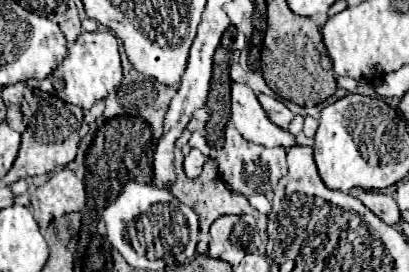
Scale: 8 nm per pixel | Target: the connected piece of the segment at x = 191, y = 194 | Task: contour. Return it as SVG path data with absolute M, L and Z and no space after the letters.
M177 146L177 150L175 150L177 182L173 184L171 192L173 192L173 194L175 194L183 204L191 206L191 208L197 212L197 216L199 216L199 232L201 232L201 236L207 236L207 234L209 234L209 226L211 226L211 224L213 224L213 220L217 220L219 216L225 216L225 214L253 214L253 216L255 216L255 220L257 220L259 236L261 236L261 240L263 240L263 244L259 246L259 253L265 255L266 244L268 241L267 232L265 232L265 230L267 230L268 217L263 216L263 214L259 214L259 212L257 212L249 202L247 202L247 198L245 198L245 196L239 196L239 194L231 192L231 190L225 186L225 182L217 176L219 172L217 172L217 160L215 160L215 158L210 157L205 162L203 174L201 174L201 178L197 178L197 180L189 180L189 178L187 178L183 170L183 160L184 155L181 154L181 150L179 150L179 146Z

